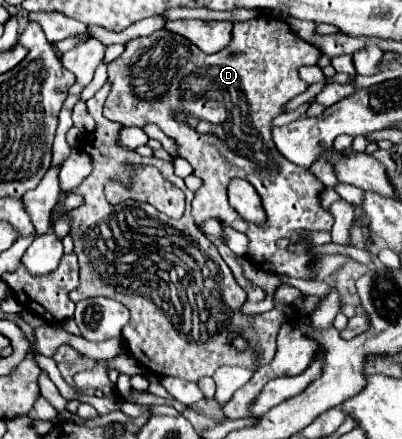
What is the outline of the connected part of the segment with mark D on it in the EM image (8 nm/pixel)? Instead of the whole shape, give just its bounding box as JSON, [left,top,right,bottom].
[104,16,334,278]

